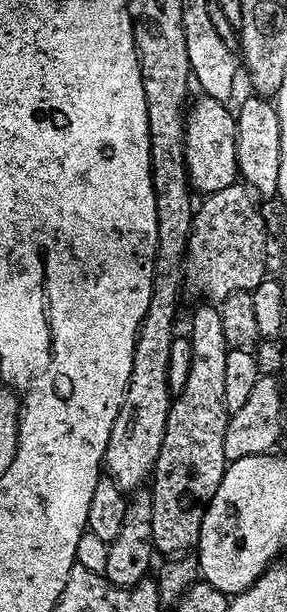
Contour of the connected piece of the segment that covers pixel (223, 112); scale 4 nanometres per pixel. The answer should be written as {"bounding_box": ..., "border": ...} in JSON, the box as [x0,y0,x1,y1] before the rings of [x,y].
{"bounding_box":[184,95,240,195],"border":[[[203,95],[197,98],[187,106],[184,115],[184,166],[188,172],[189,186],[197,194],[207,195],[237,184],[240,177],[236,146],[238,127],[235,112],[231,108],[228,110],[221,98]]]}

